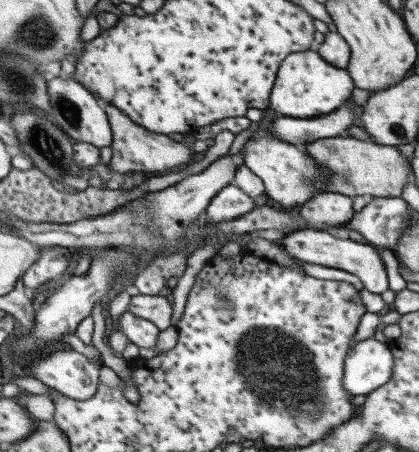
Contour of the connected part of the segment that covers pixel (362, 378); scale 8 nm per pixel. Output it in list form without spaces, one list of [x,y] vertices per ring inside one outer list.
[[[373,336],[362,341],[351,344],[344,356],[344,372],[342,372],[342,387],[350,395],[366,395],[372,390],[386,383],[392,375],[392,364],[394,364],[393,350],[390,344],[380,343]]]

